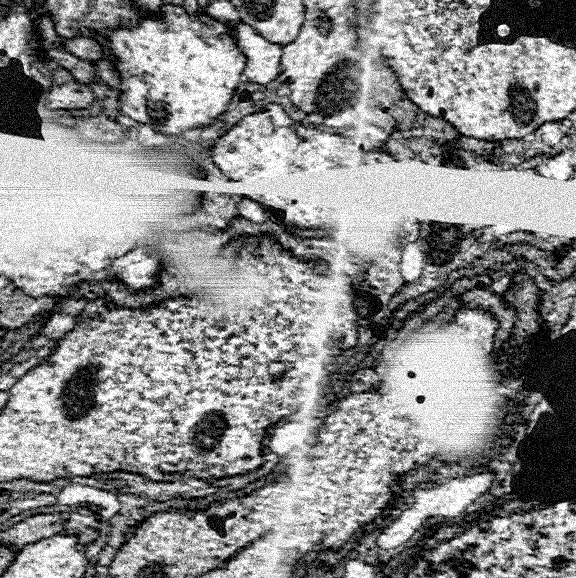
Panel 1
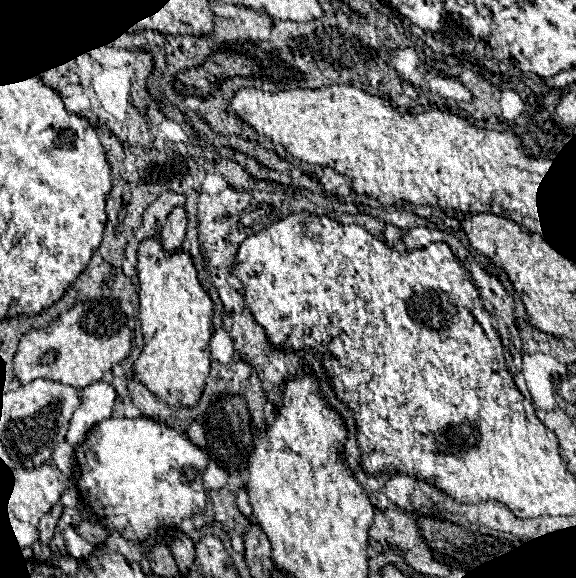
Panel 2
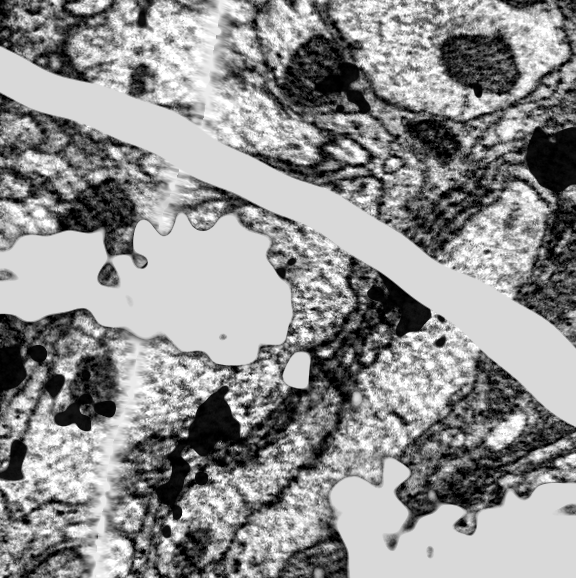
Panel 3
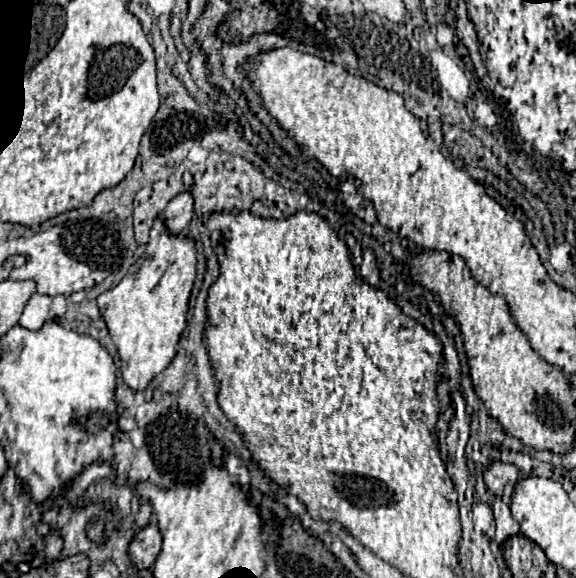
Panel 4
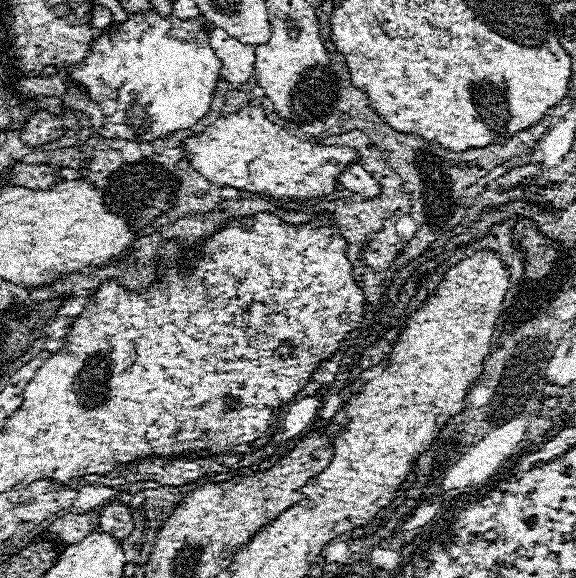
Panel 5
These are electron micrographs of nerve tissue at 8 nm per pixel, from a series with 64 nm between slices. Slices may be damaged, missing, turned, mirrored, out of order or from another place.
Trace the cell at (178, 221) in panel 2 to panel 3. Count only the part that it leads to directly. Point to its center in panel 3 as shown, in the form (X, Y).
(349, 152)

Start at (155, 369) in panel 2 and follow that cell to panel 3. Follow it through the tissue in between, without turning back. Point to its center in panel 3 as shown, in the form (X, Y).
(244, 115)

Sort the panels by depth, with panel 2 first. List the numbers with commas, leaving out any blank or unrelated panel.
2, 1, 5, 4, 3

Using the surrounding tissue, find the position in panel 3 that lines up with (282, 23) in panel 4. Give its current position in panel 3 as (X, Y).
(564, 227)

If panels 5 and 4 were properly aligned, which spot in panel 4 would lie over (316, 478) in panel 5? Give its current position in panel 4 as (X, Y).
(482, 275)

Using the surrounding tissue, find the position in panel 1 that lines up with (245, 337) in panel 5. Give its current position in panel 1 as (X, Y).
(236, 355)

